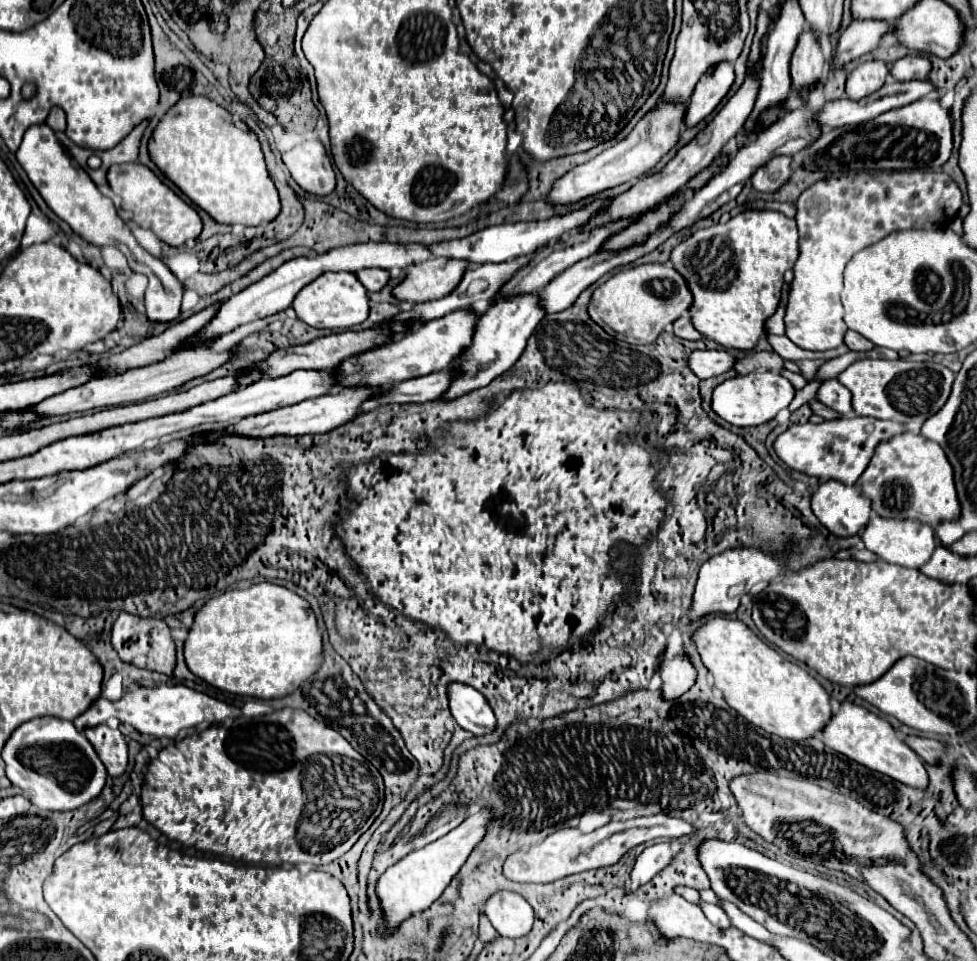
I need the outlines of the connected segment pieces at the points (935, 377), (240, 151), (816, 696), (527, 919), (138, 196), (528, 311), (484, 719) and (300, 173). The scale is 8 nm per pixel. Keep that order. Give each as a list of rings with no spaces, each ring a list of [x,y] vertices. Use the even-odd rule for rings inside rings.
[[[863,359],[849,365],[837,377],[853,393],[853,411],[863,417],[897,421],[907,429],[921,429],[923,421],[935,415],[949,399],[955,373],[945,365],[929,361],[887,361],[887,359]]]
[[[191,95],[177,101],[155,125],[149,139],[149,155],[171,183],[175,183],[197,207],[207,211],[219,223],[259,225],[259,221],[271,221],[271,217],[279,215],[279,195],[267,173],[257,135],[245,123],[235,121],[227,109],[209,97]]]
[[[711,617],[695,631],[693,641],[697,645],[697,653],[701,655],[703,665],[715,677],[715,687],[723,691],[723,697],[729,703],[729,707],[733,707],[749,723],[765,729],[767,733],[779,735],[783,739],[801,741],[801,739],[813,737],[831,719],[829,695],[821,687],[821,683],[813,679],[797,663],[783,659],[775,649],[771,649],[763,639],[759,639],[743,621],[729,619],[729,617]]]
[[[515,891],[493,893],[485,901],[483,913],[503,937],[523,937],[533,927],[533,907]]]
[[[123,163],[111,165],[107,171],[109,187],[115,195],[121,197],[121,209],[131,211],[131,221],[141,225],[143,229],[151,229],[163,243],[167,245],[183,245],[187,239],[197,239],[201,233],[201,219],[197,211],[187,205],[181,197],[177,197],[149,167],[141,163]]]
[[[523,295],[513,297],[511,301],[499,301],[495,299],[489,309],[477,319],[475,323],[475,335],[471,339],[471,345],[459,353],[457,359],[453,359],[451,369],[455,369],[455,377],[451,377],[449,389],[439,397],[441,401],[453,401],[463,395],[469,395],[475,389],[481,389],[489,385],[495,377],[509,371],[515,361],[521,357],[527,339],[535,331],[537,323],[543,319],[543,309],[539,309],[539,297],[537,295]]]
[[[453,681],[447,685],[449,709],[453,719],[473,735],[485,735],[495,727],[495,715],[491,713],[489,703],[477,689]]]
[[[321,141],[295,145],[291,151],[283,153],[283,163],[303,191],[325,197],[335,189],[335,173]]]

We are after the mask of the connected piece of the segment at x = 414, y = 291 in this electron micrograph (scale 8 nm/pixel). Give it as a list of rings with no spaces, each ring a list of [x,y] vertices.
[[[429,259],[419,265],[407,267],[405,279],[393,287],[391,295],[399,301],[433,301],[445,297],[455,285],[459,277],[463,277],[467,269],[467,261],[451,261],[451,259]]]

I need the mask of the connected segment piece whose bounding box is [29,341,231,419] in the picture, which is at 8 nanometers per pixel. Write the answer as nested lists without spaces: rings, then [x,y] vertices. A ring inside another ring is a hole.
[[[213,341],[201,343],[193,349],[185,349],[185,351],[177,351],[169,357],[165,357],[159,363],[153,365],[145,365],[145,367],[135,367],[135,369],[127,369],[125,373],[113,375],[113,377],[101,377],[95,381],[89,381],[87,385],[69,389],[67,393],[59,393],[55,397],[49,397],[33,407],[31,413],[39,413],[39,417],[47,419],[47,417],[55,417],[55,415],[67,415],[67,413],[83,413],[83,411],[91,411],[91,409],[103,409],[103,407],[117,407],[117,405],[127,405],[127,403],[139,403],[145,401],[147,397],[155,397],[155,395],[163,395],[173,391],[175,387],[187,383],[189,379],[201,377],[209,371],[213,371],[215,367],[223,365],[227,359],[231,359],[231,351],[211,351]]]

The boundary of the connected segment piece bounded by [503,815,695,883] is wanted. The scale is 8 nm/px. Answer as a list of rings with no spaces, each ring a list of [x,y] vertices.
[[[651,815],[651,817],[635,817],[627,821],[611,821],[591,833],[581,833],[579,829],[559,829],[549,835],[543,843],[531,847],[529,851],[515,851],[507,857],[503,875],[517,883],[551,883],[575,873],[583,873],[589,869],[601,869],[615,865],[629,849],[653,841],[653,839],[677,839],[683,835],[693,835],[695,827],[683,819],[671,815]]]

